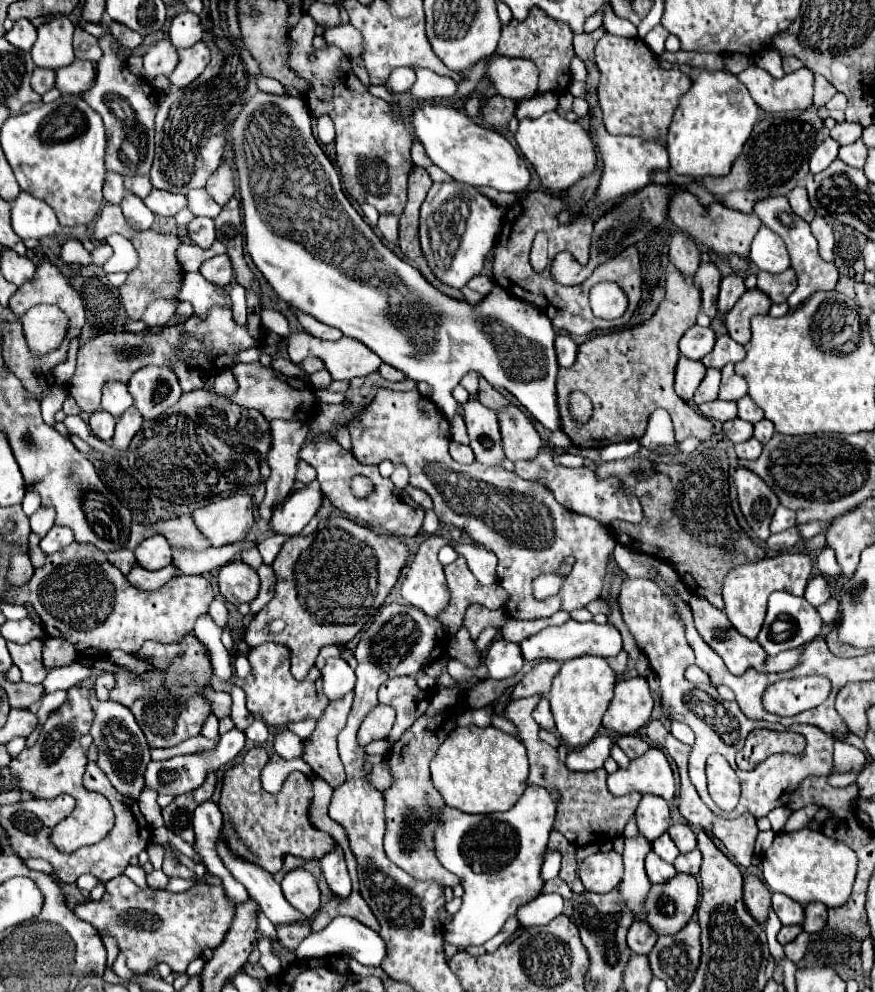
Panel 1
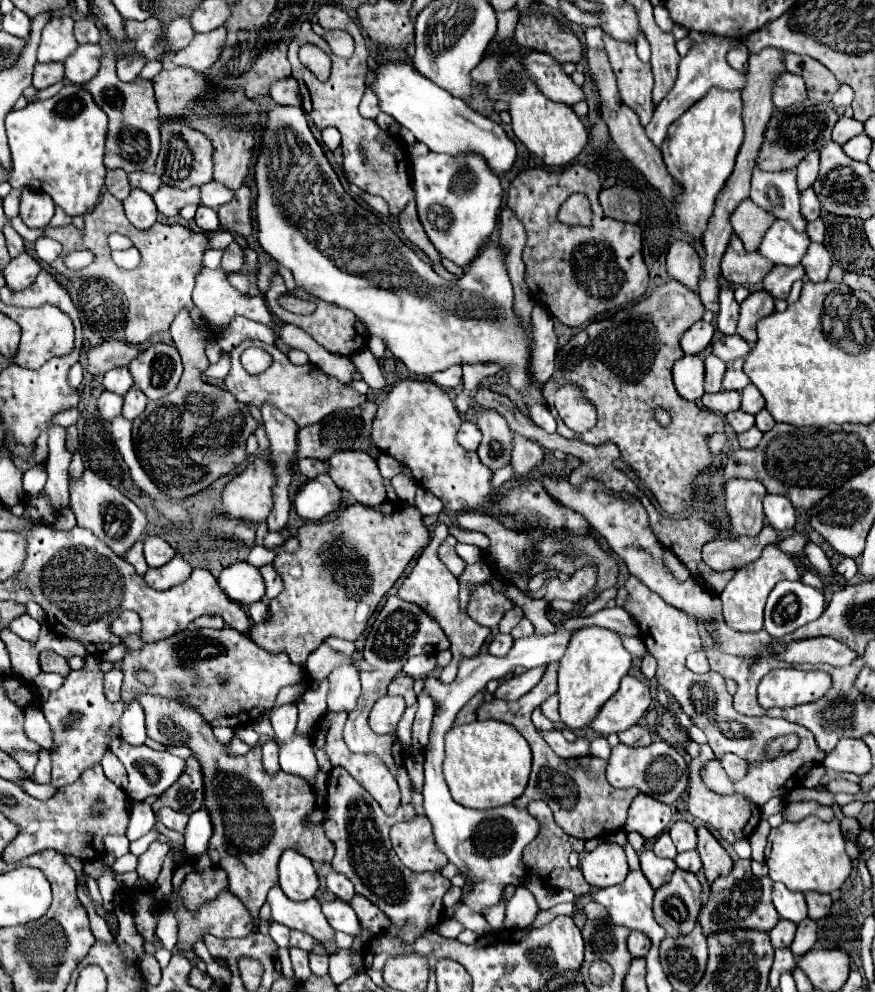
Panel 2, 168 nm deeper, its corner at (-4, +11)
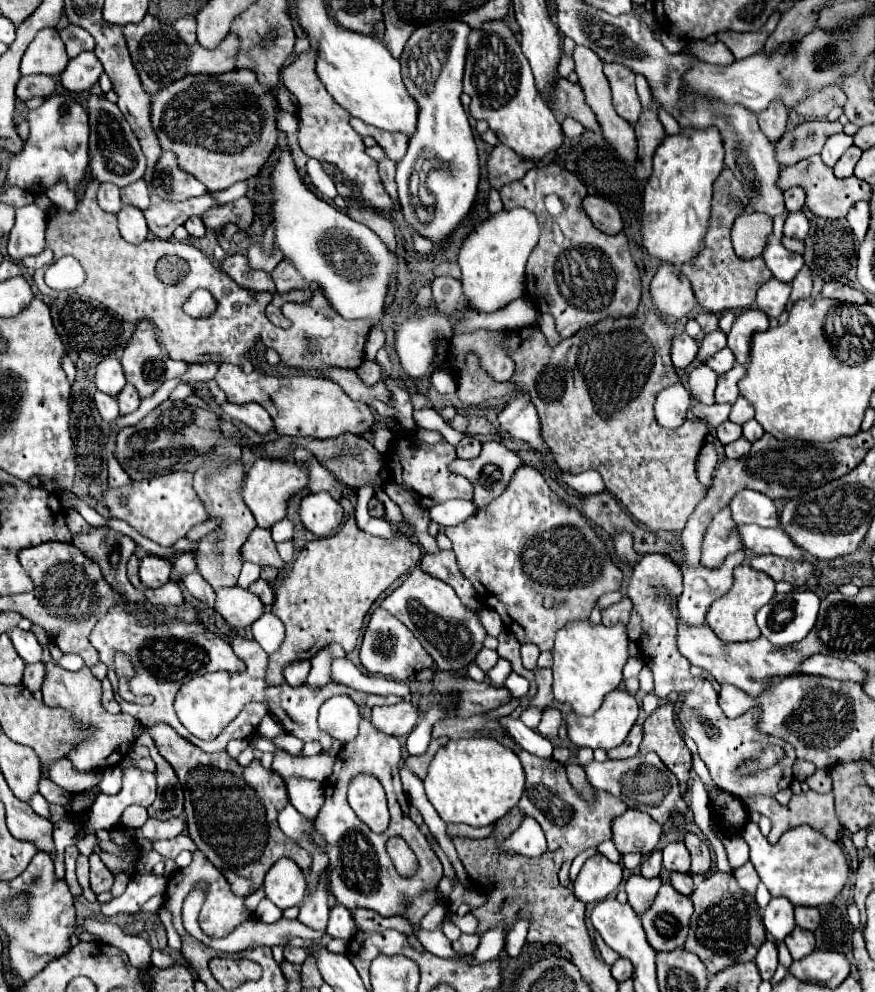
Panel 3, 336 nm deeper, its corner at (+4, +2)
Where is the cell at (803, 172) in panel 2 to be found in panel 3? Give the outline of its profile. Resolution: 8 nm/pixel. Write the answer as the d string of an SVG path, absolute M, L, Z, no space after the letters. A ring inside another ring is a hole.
M798 187L786 189L784 191L784 201L786 201L786 211L794 213L794 211L802 211L804 209L804 191Z

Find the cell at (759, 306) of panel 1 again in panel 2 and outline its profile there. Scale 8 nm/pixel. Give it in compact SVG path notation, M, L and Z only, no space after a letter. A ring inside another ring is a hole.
M754 290L742 304L740 304L740 318L738 318L738 334L748 342L756 342L756 322L764 316L774 312L774 298L766 290Z

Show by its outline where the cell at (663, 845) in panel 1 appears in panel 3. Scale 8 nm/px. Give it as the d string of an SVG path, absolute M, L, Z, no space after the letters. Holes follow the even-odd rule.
M660 851L650 853L640 865L640 873L642 873L642 877L648 877L648 879L658 877L662 873L662 853Z

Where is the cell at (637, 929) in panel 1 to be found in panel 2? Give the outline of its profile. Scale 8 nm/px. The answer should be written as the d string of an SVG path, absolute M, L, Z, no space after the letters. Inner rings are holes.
M630 932L628 950L632 956L646 956L646 952L650 950L650 940L646 940L646 936L642 936L642 932Z

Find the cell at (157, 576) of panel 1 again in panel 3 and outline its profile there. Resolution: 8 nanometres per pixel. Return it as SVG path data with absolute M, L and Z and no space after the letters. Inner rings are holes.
M168 581L166 585L158 587L158 589L146 589L144 591L146 599L152 605L162 605L162 607L170 607L170 605L182 605L184 597L180 591L180 585L174 581Z

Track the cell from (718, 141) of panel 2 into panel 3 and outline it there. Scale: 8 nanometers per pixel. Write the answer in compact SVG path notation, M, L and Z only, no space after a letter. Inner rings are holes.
M682 129L678 135L668 135L654 153L654 169L644 187L642 199L642 245L646 253L660 261L680 267L704 249L704 235L710 221L712 209L712 185L724 167L724 147L718 129Z

